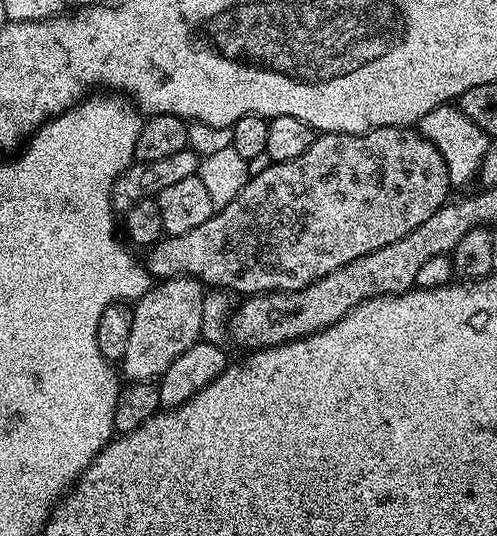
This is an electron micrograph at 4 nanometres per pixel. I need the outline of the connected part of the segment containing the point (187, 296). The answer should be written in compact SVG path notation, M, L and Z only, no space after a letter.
M164 278L134 303L129 344L121 361L121 374L128 383L154 383L181 352L200 341L204 291L204 283L198 278Z

